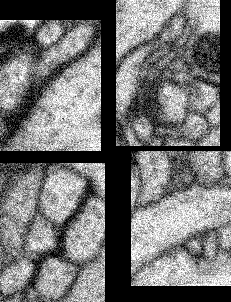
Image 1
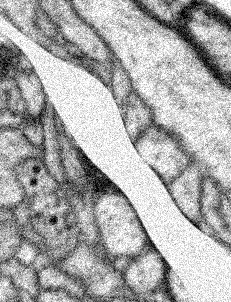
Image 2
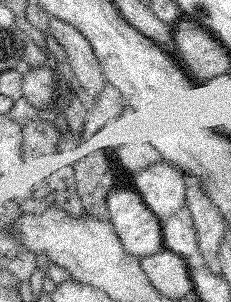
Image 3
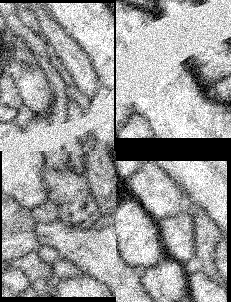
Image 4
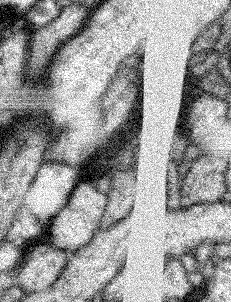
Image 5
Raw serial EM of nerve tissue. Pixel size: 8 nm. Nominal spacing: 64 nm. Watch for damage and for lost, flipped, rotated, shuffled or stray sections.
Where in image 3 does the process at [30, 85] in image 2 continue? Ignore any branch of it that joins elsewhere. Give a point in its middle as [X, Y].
[40, 87]

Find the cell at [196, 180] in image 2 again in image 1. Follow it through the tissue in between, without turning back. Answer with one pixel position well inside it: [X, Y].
[41, 238]

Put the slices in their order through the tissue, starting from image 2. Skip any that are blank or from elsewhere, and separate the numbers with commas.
2, 4, 3, 1, 5

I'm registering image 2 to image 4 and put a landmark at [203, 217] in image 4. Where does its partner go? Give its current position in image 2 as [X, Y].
[207, 176]

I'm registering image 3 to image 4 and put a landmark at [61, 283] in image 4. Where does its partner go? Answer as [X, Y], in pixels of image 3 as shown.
[59, 291]

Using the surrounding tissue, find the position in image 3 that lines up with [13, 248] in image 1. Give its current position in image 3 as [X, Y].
[214, 257]

